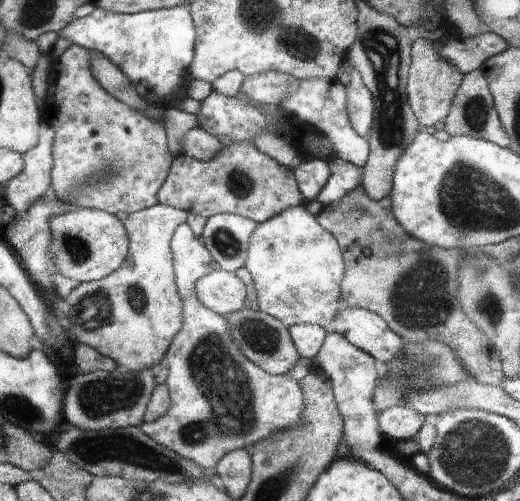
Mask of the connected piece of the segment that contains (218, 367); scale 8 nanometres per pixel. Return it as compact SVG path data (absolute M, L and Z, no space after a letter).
M187 223L176 229L171 248L172 261L176 266L176 286L183 302L184 324L181 324L181 331L177 332L172 341L164 365L168 371L165 384L169 390L171 406L161 418L143 422L143 427L152 440L159 441L165 448L184 457L198 459L204 468L214 470L229 452L237 448L251 449L253 444L272 436L273 432L281 432L283 428L293 428L295 424L300 424L300 413L304 412L304 390L299 381L285 375L267 373L249 361L233 342L227 317L213 312L200 302L196 296L196 283L207 272L211 272L212 257L202 238L195 236Z

